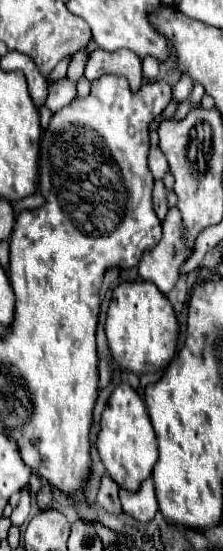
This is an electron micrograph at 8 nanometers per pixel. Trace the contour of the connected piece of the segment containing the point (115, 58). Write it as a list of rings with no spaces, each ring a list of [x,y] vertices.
[[[96,49],[96,51],[90,55],[88,63],[86,63],[84,75],[86,75],[90,81],[94,81],[94,79],[100,79],[100,77],[106,75],[106,73],[126,77],[132,91],[138,91],[140,85],[142,85],[142,61],[140,61],[140,57],[136,57],[136,53],[132,53],[132,51],[122,49],[122,51],[108,53],[108,51]]]

